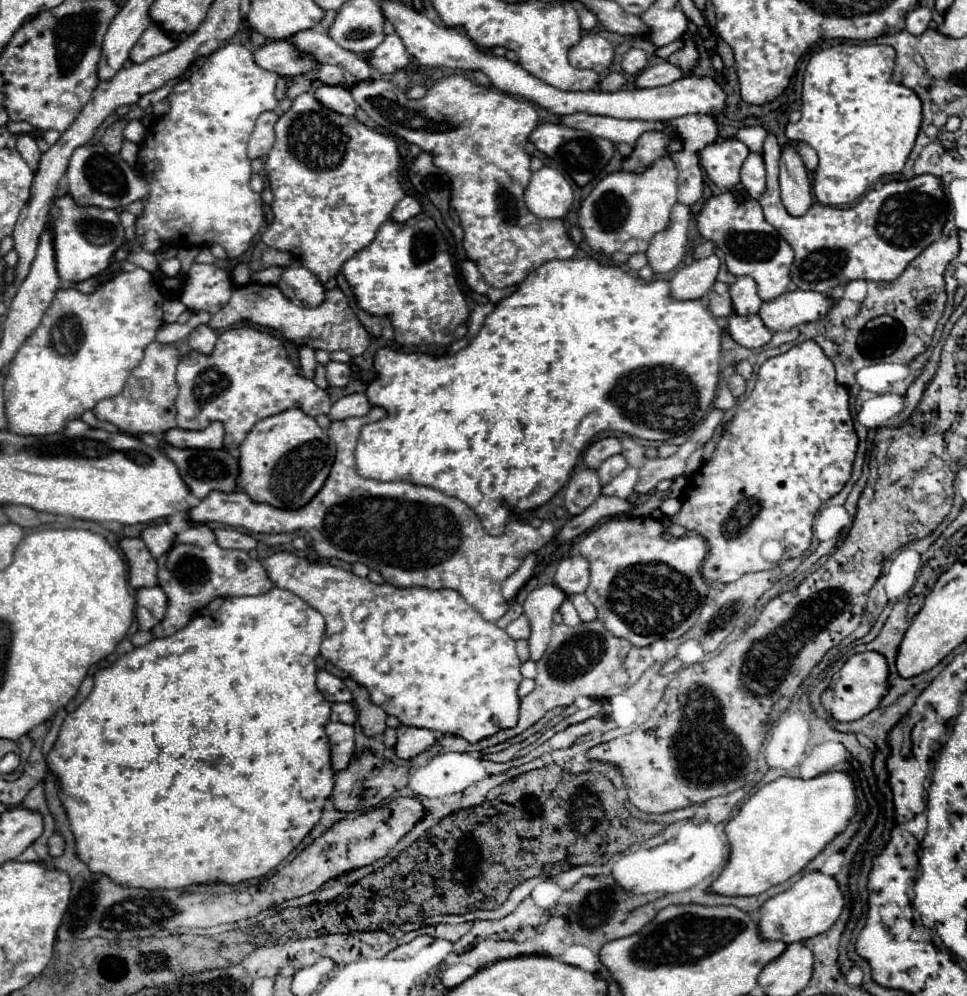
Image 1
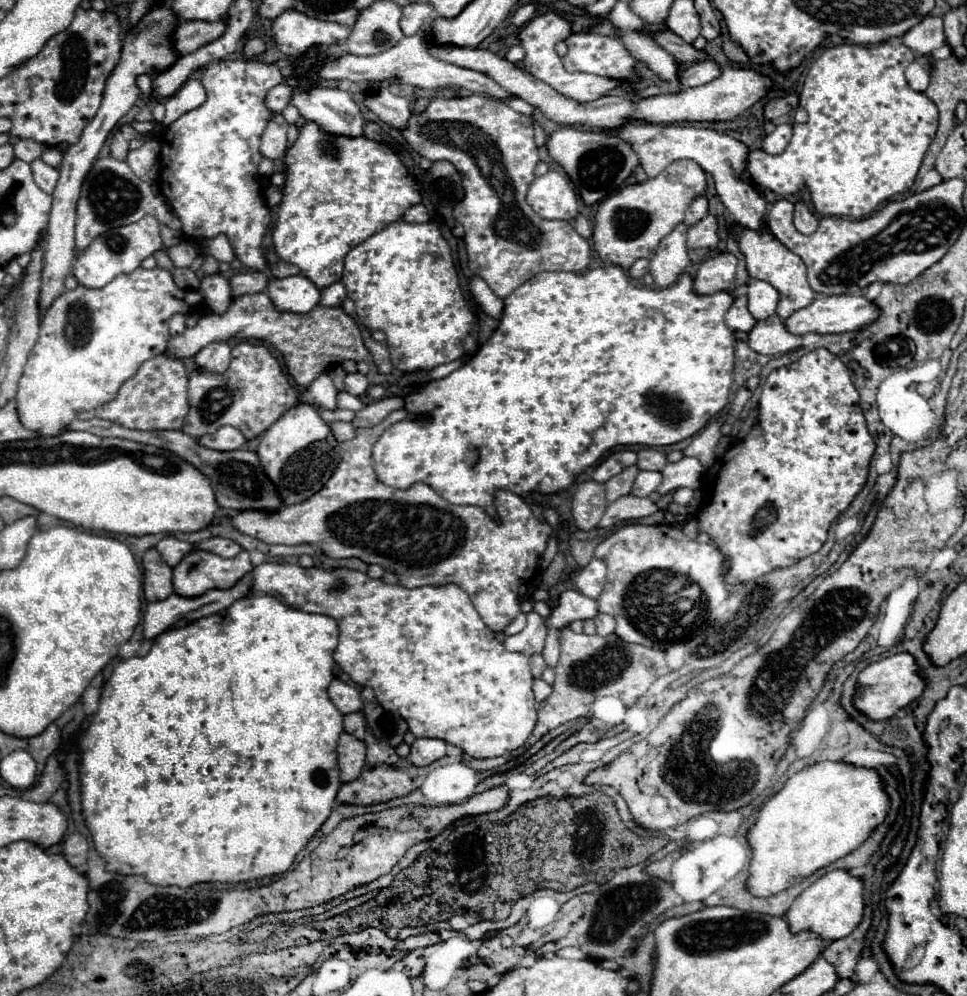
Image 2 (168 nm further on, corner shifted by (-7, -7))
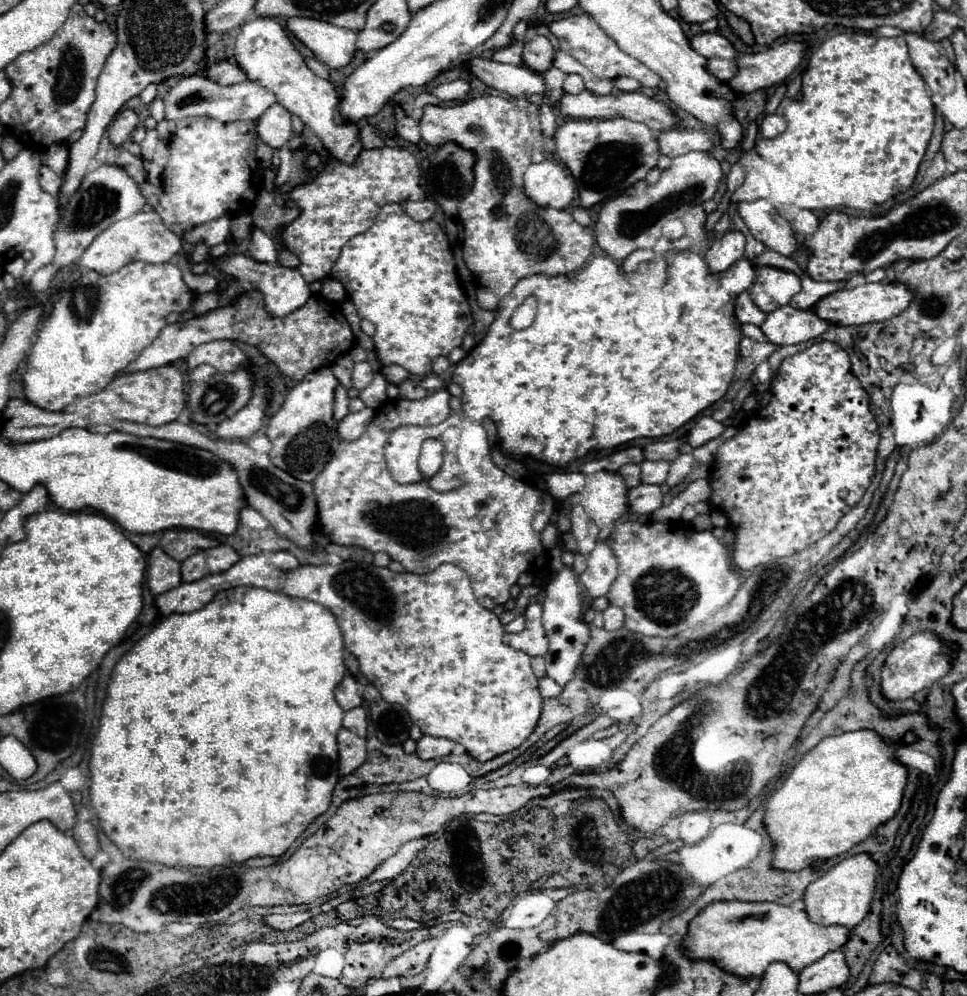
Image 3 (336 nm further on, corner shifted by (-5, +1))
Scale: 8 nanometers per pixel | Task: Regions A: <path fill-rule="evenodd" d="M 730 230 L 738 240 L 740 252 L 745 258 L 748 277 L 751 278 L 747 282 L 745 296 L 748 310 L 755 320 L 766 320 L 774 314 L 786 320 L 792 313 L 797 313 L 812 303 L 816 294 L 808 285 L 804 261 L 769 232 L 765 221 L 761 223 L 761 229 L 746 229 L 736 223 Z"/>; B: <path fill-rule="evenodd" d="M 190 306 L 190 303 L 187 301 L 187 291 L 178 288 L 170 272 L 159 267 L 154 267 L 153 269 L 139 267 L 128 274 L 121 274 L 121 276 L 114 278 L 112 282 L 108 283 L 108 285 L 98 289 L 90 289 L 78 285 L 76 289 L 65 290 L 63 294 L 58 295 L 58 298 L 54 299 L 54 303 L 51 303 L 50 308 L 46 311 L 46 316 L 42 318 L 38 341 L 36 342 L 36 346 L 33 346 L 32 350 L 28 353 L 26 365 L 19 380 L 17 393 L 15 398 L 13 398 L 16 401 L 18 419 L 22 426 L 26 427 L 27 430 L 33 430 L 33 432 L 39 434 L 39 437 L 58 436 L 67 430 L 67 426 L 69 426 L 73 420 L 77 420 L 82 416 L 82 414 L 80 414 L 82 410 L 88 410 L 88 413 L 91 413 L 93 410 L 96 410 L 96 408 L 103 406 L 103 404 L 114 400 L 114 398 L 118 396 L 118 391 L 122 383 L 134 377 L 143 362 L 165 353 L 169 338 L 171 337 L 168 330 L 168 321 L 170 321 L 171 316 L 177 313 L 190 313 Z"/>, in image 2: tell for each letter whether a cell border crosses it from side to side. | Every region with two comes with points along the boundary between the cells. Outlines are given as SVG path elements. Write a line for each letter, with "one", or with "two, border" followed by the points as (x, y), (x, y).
A: two, border (751, 279), (767, 281), (777, 292), (779, 296), (774, 310), (775, 313)
B: one

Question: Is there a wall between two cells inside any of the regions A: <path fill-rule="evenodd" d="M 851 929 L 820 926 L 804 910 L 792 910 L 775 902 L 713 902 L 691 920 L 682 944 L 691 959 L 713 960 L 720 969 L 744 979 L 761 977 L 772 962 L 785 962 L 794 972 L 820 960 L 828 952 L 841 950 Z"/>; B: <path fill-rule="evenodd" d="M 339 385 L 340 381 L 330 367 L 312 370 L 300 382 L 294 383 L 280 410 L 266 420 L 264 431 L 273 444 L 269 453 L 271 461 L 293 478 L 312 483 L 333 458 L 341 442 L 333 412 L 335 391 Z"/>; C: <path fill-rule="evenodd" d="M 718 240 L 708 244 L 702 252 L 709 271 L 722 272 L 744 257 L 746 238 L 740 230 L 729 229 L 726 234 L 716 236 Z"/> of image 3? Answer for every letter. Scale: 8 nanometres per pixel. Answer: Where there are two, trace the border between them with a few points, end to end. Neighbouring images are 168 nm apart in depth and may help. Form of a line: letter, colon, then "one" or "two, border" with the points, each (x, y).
A: one
B: one
C: one

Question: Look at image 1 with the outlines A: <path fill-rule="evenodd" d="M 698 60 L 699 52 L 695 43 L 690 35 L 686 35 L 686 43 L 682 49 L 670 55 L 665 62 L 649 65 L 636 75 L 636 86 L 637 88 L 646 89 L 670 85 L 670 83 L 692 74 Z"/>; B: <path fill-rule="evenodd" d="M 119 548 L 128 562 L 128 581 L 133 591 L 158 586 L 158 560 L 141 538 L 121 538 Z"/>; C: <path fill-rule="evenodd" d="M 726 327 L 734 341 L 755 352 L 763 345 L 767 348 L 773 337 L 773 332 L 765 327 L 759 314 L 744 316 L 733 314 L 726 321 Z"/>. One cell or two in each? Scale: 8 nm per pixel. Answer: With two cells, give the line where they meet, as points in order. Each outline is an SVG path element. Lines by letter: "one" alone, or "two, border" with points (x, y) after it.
A: two, border (668, 61), (680, 66), (686, 75)
B: one
C: one

